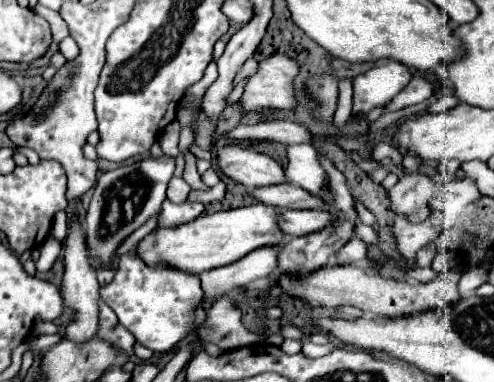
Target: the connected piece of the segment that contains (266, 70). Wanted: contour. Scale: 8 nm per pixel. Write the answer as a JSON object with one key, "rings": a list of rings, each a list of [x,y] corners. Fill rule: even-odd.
{"rings":[[[272,55],[260,61],[256,73],[246,77],[244,93],[236,103],[238,113],[246,115],[272,105],[290,105],[292,109],[296,105],[292,95],[292,79],[296,73],[298,65],[290,57]]]}

